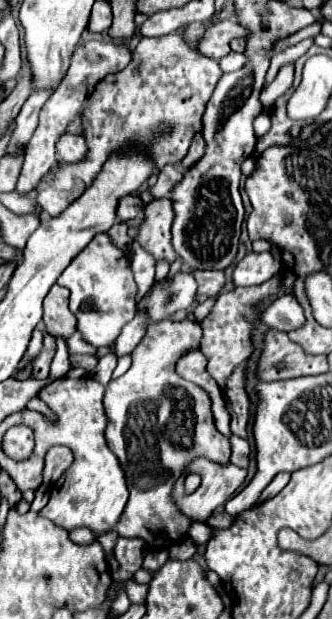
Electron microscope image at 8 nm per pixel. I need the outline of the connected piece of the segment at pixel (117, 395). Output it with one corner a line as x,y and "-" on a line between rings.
165,319
165,323
157,323
157,327
149,327
141,343
133,351
133,365
131,369
119,377
113,379
105,389
105,415
107,415
107,429
105,439
109,449
117,455
125,475
127,475
127,487
129,487
129,507
125,507
125,515
121,517
121,523
117,525
119,537
139,537
149,547
163,549
181,539
181,535
187,535
193,519
181,513
177,503
173,501
173,487
177,477
183,475
187,465
199,457
205,457
215,463
229,463
231,457
231,443
225,435
221,435
215,427
215,419
211,413
211,399
205,389
199,385
185,381
175,371
175,363
179,357
189,353
191,349
199,349
201,345
201,327
199,323
185,319
185,321
171,321

